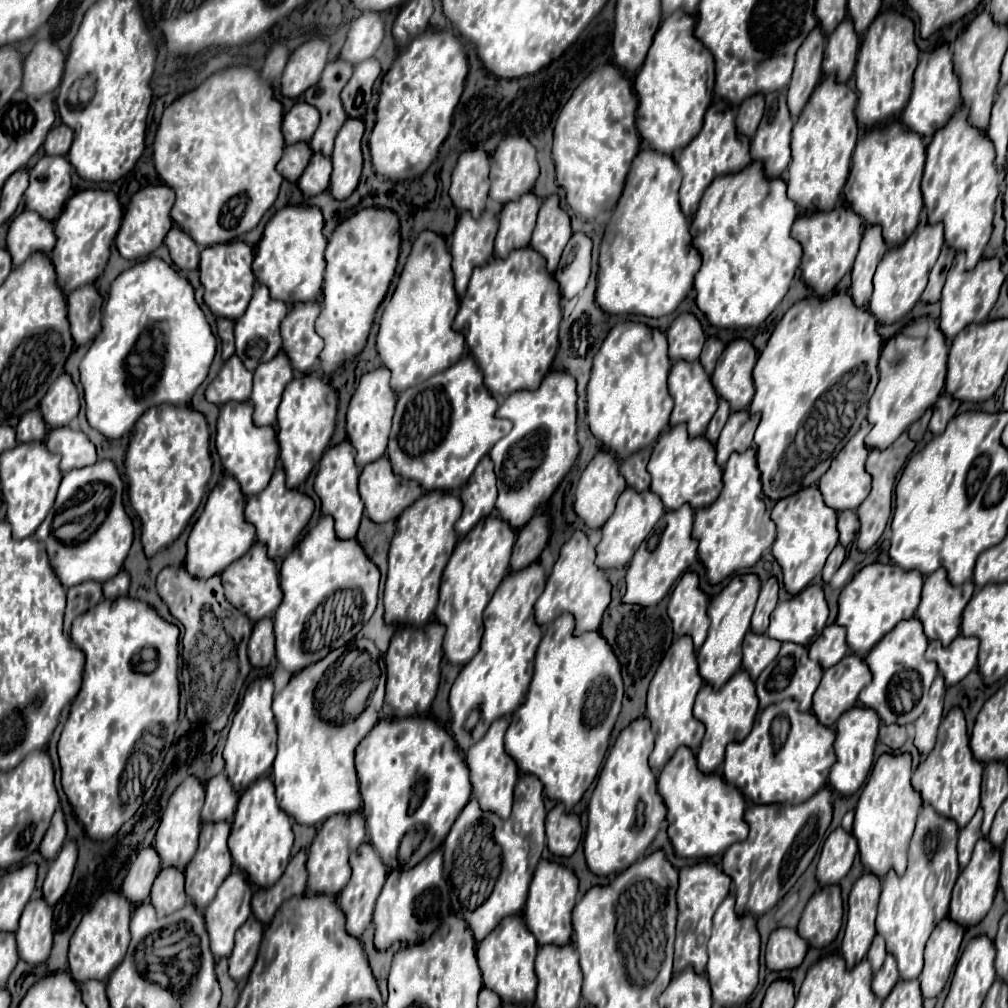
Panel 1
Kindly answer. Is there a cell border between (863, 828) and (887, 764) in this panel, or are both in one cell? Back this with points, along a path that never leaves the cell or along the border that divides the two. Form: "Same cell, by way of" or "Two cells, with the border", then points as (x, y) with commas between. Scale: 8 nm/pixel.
Same cell, by way of (865, 826)

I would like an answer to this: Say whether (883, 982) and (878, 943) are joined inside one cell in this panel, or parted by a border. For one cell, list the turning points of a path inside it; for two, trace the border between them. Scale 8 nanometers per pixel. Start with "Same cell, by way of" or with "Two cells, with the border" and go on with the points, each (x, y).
Two cells, with the border (874, 974), (877, 974), (877, 972), (883, 967), (883, 964), (885, 963), (888, 954)

